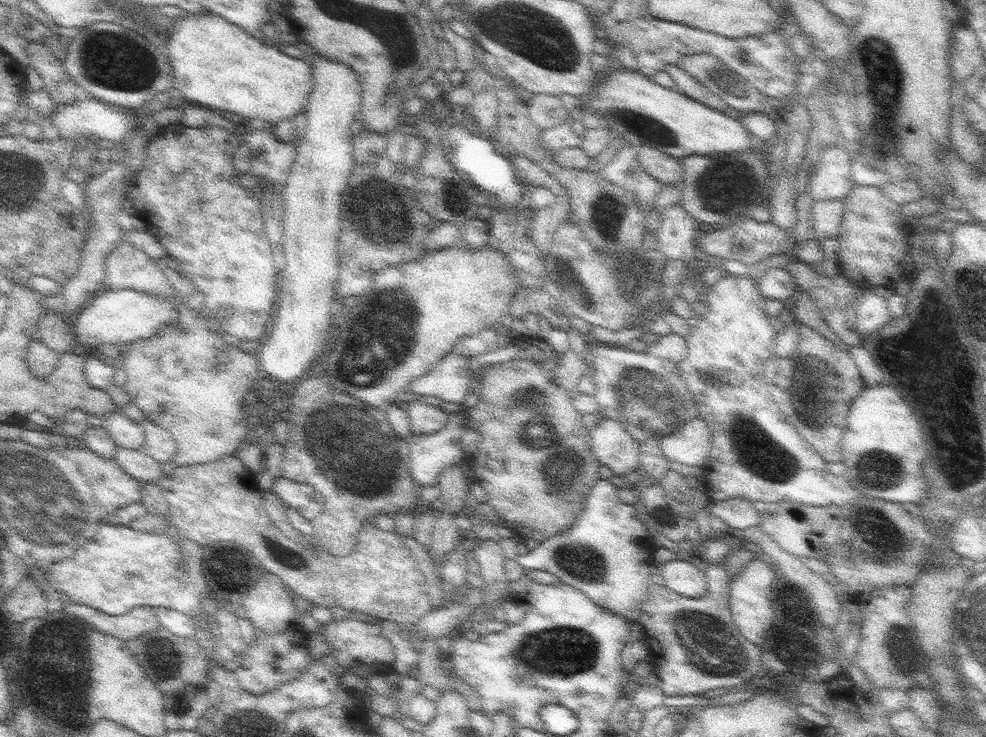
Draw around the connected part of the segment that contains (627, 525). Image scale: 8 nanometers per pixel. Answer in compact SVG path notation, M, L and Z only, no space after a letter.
M597 480L583 512L569 528L543 540L531 552L513 552L513 558L523 570L545 570L557 576L561 584L581 590L597 606L629 622L639 622L641 606L649 600L649 586L655 582L651 576L653 550L655 544L637 518L633 502L609 480Z

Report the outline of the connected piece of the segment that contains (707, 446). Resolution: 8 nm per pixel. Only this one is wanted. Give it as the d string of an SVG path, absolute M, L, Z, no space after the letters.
M695 418L683 424L677 432L665 436L661 440L661 452L673 464L701 468L707 464L709 452L713 446L713 436L703 418Z

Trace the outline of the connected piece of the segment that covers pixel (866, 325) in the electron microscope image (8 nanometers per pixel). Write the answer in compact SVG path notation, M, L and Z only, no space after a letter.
M867 292L861 298L861 304L855 314L855 332L863 336L877 334L885 324L889 324L893 318L889 314L889 304L887 304L887 292L881 294L871 294Z

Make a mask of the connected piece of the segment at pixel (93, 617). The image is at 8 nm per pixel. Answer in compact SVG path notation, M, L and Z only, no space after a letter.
M65 602L63 612L73 614L75 618L79 616L85 622L89 622L95 630L117 636L119 640L133 640L135 636L143 636L145 632L157 632L161 628L161 624L155 616L155 610L151 606L133 608L131 612L123 614L123 616L107 616L105 612L99 612L95 608Z

